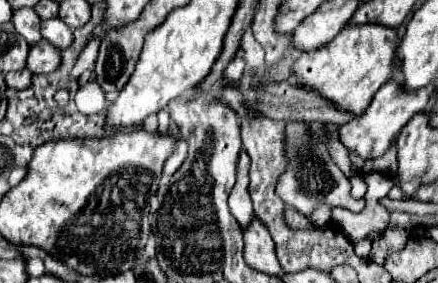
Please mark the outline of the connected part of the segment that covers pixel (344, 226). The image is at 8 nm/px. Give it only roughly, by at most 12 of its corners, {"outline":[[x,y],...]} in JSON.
{"outline":[[378,196],[354,214],[334,208],[332,222],[354,244],[372,230],[384,232],[390,214]]}

